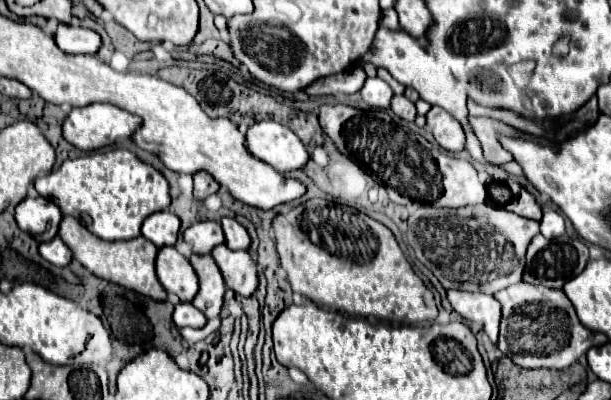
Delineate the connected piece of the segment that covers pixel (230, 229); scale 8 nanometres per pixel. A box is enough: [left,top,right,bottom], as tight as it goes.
[221,218,251,250]

